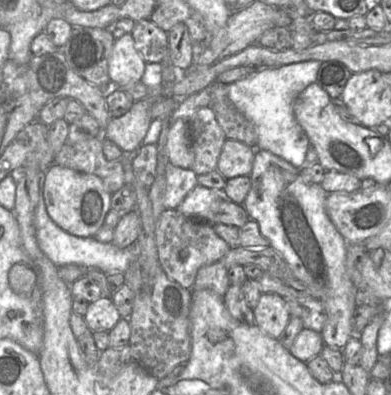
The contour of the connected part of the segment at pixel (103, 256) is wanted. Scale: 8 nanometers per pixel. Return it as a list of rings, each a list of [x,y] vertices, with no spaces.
[[[40,172],[39,199],[34,218],[36,240],[41,251],[57,267],[74,264],[87,269],[98,269],[106,275],[116,273],[124,274],[130,265],[139,259],[138,245],[136,242],[126,248],[119,248],[113,243],[102,243],[94,238],[77,237],[61,229],[53,222],[46,209],[44,201],[45,176],[45,173]]]

